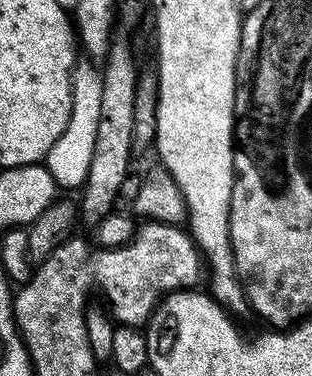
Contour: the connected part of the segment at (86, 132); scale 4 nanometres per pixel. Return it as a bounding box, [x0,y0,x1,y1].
[43,59,103,191]

